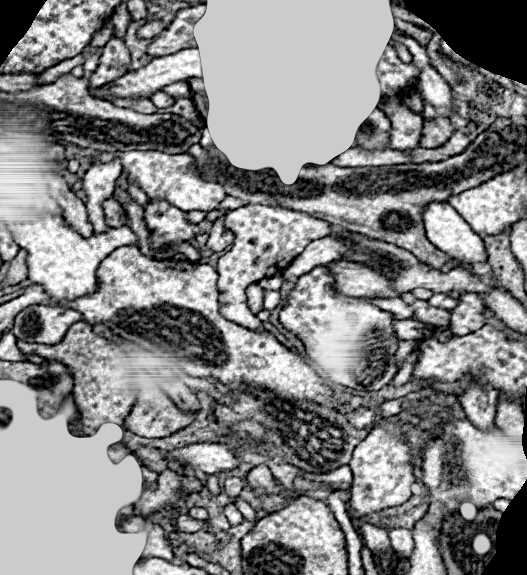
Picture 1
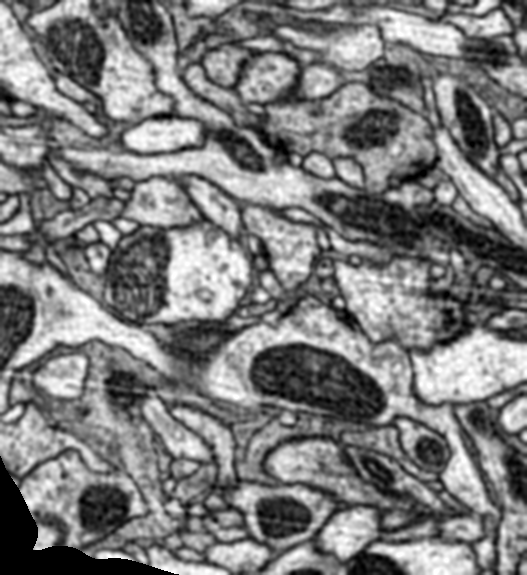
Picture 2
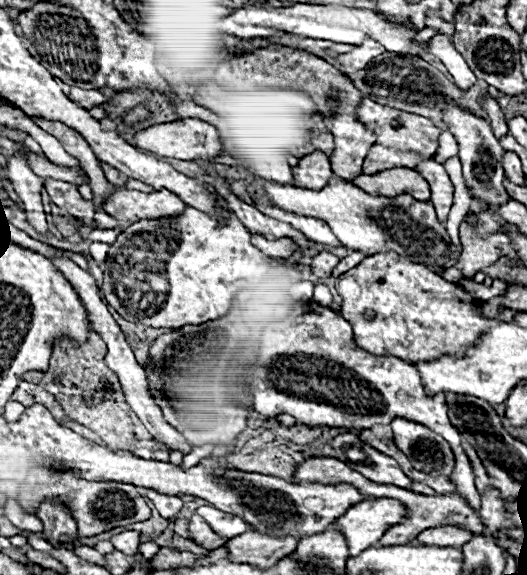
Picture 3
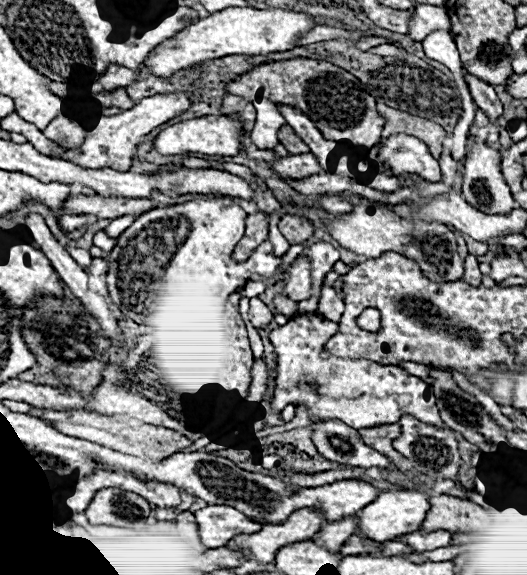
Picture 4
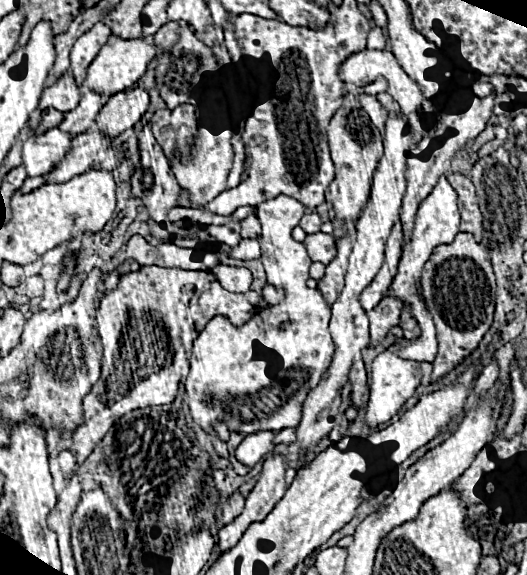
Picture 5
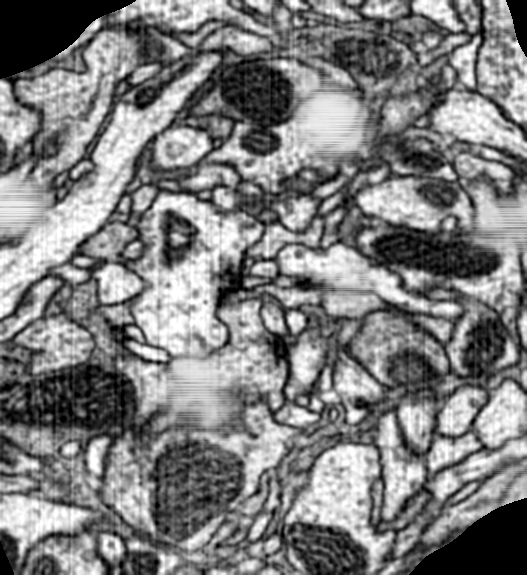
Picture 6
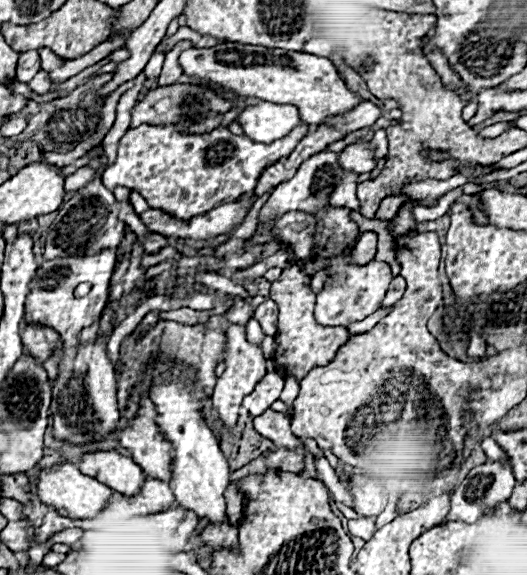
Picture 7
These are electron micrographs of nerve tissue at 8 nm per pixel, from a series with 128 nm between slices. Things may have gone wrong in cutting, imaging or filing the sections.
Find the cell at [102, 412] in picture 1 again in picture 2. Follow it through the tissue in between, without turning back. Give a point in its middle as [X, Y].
[385, 440]

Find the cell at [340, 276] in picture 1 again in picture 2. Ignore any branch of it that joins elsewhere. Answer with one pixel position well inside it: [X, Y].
[160, 202]

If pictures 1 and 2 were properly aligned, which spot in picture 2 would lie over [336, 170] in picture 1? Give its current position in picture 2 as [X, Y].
[270, 149]

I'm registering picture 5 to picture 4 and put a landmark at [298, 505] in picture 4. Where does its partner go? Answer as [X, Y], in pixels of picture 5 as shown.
[75, 172]

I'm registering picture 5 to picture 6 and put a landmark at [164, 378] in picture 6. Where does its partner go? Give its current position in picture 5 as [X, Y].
[172, 388]

